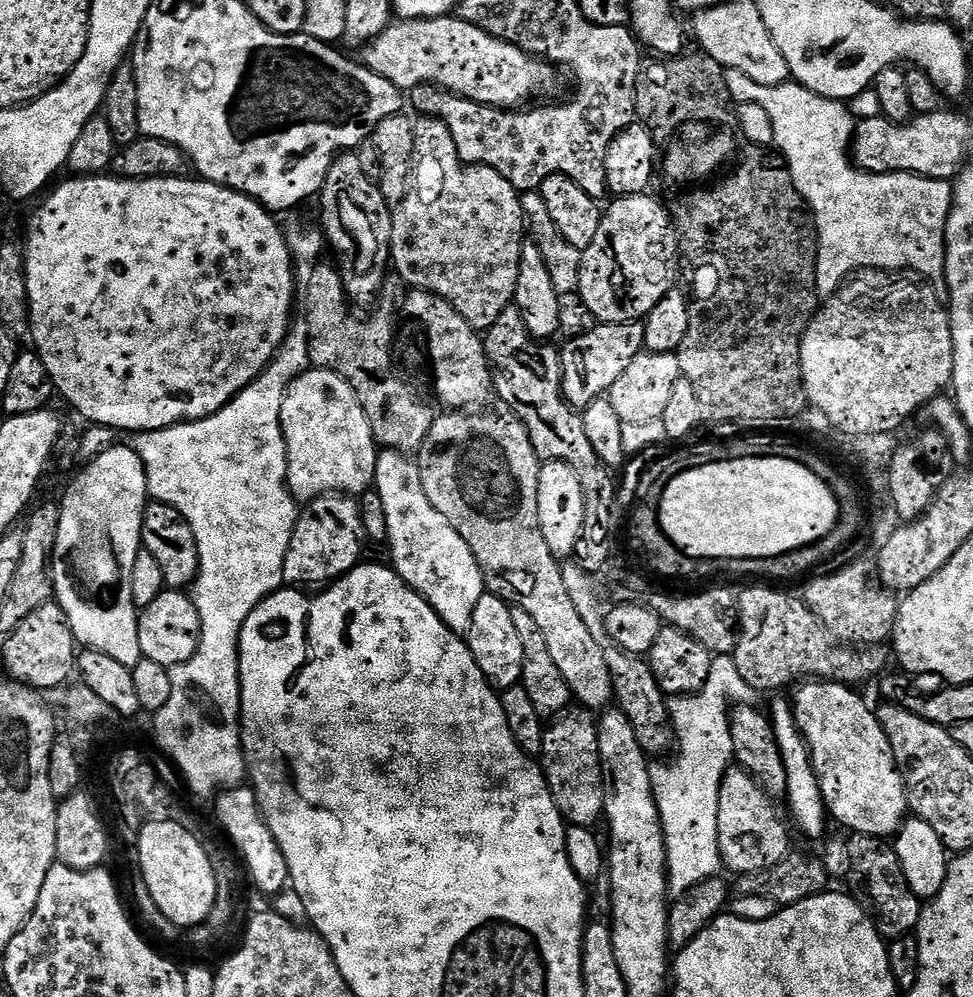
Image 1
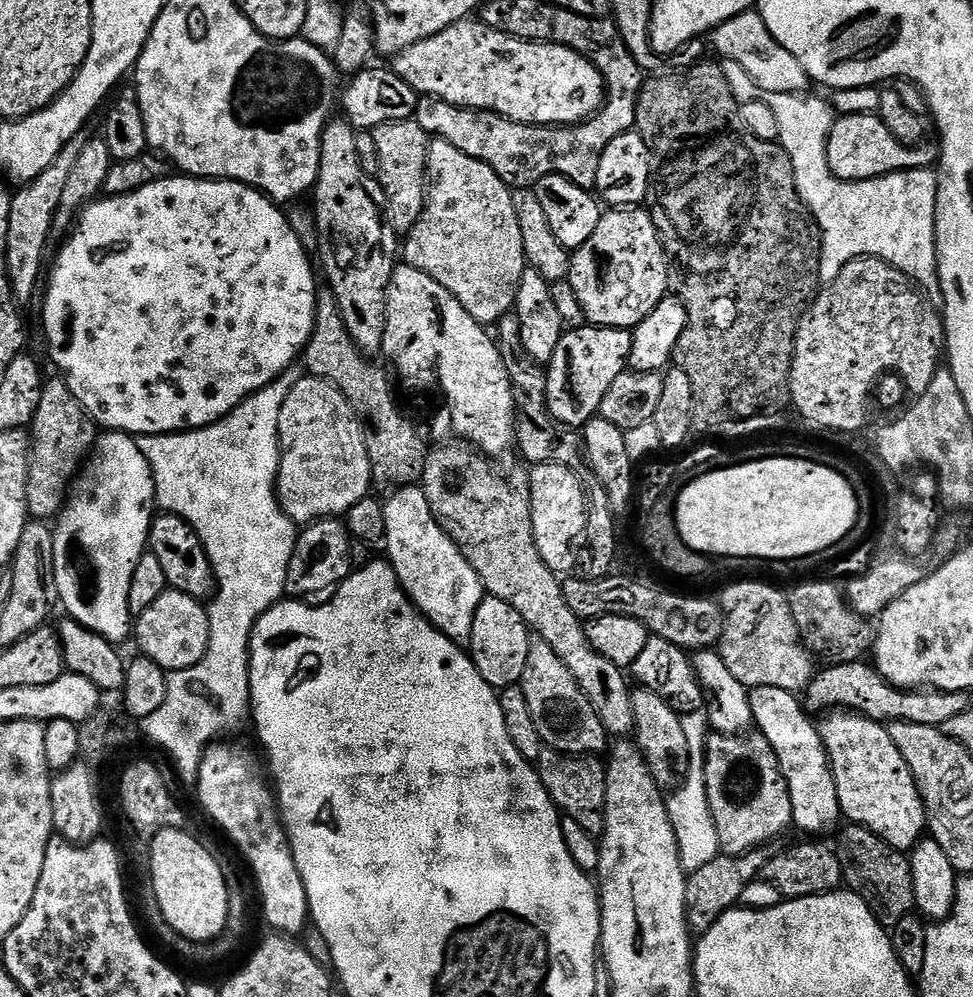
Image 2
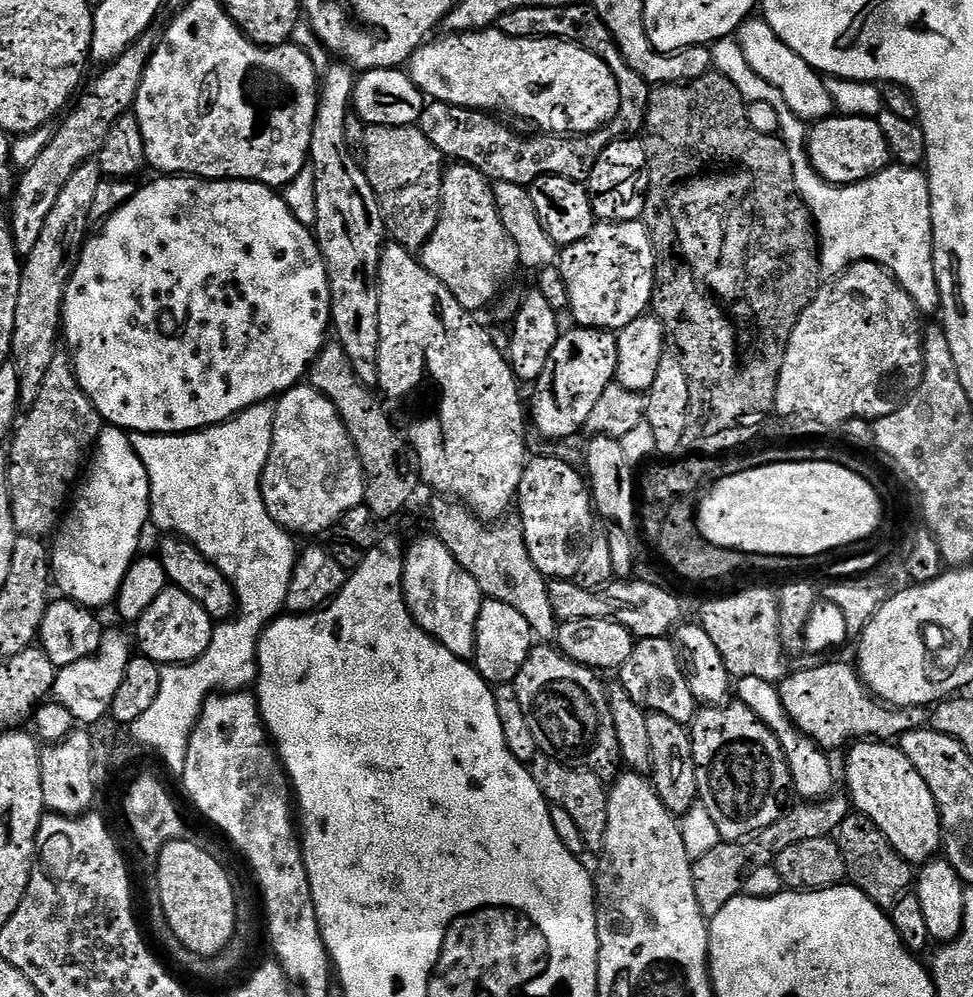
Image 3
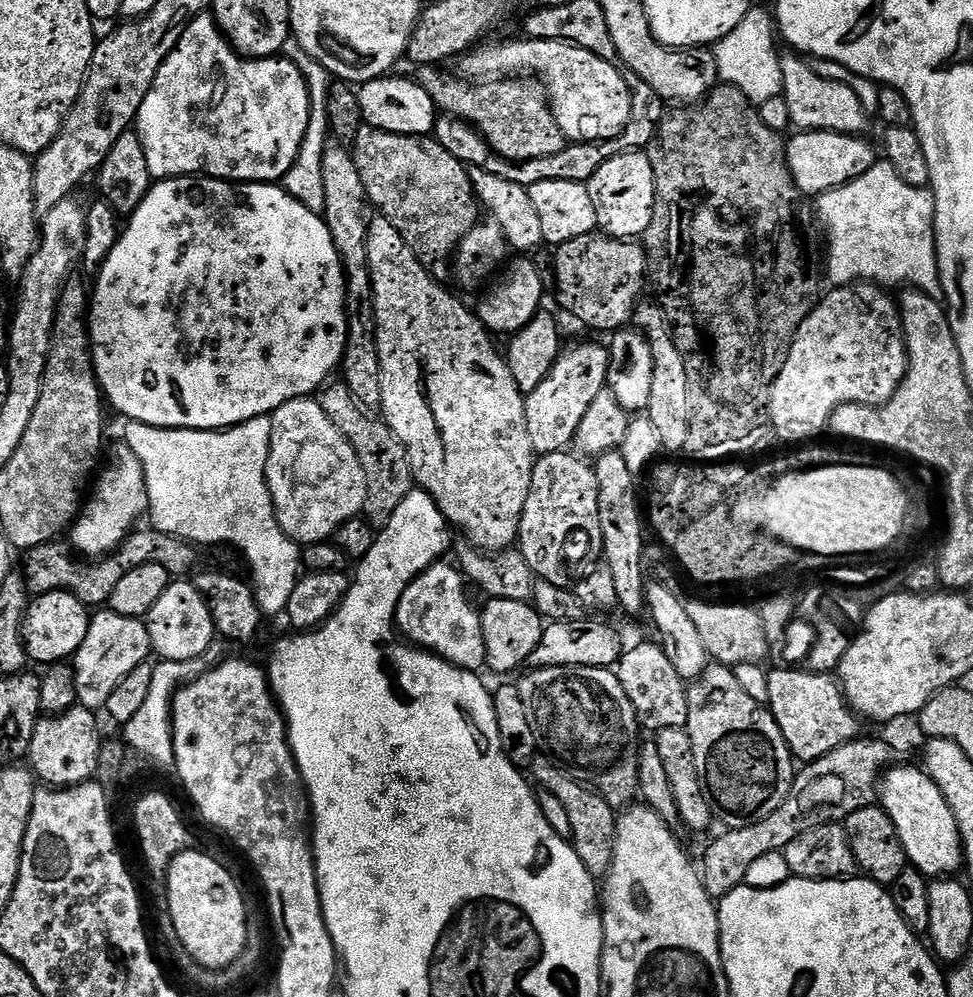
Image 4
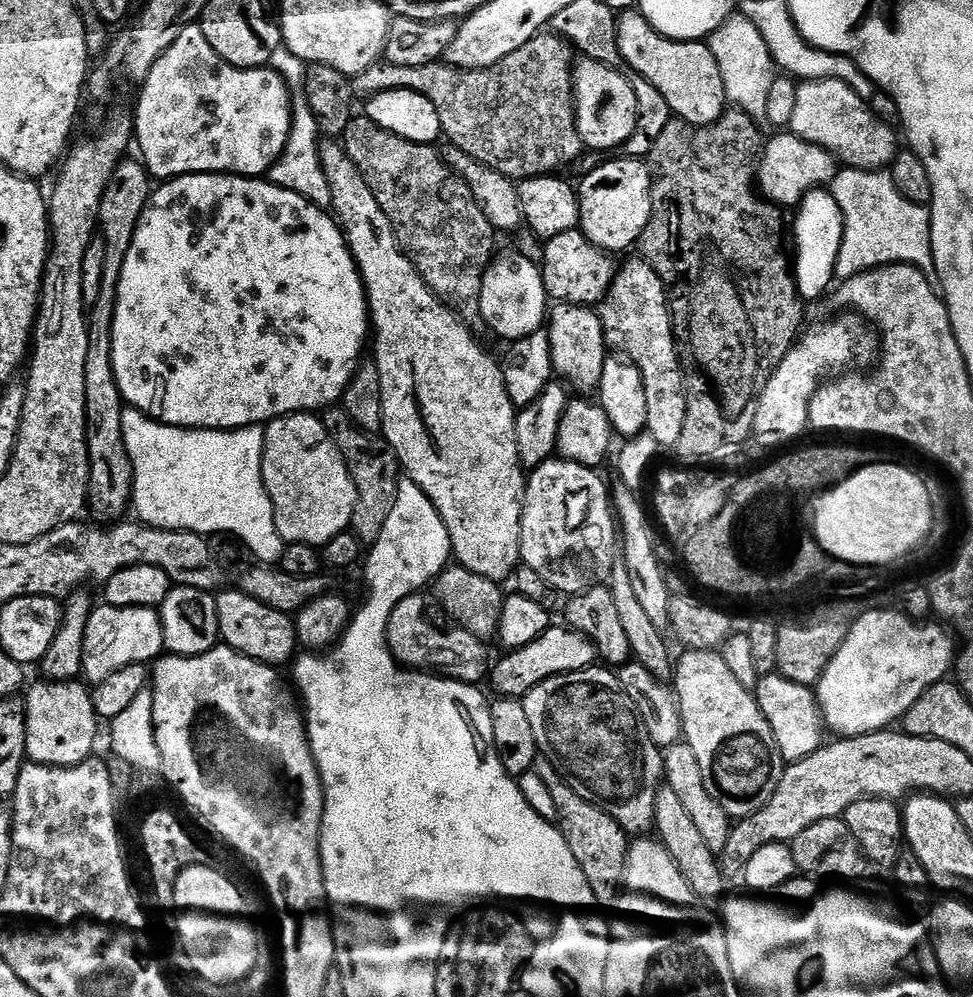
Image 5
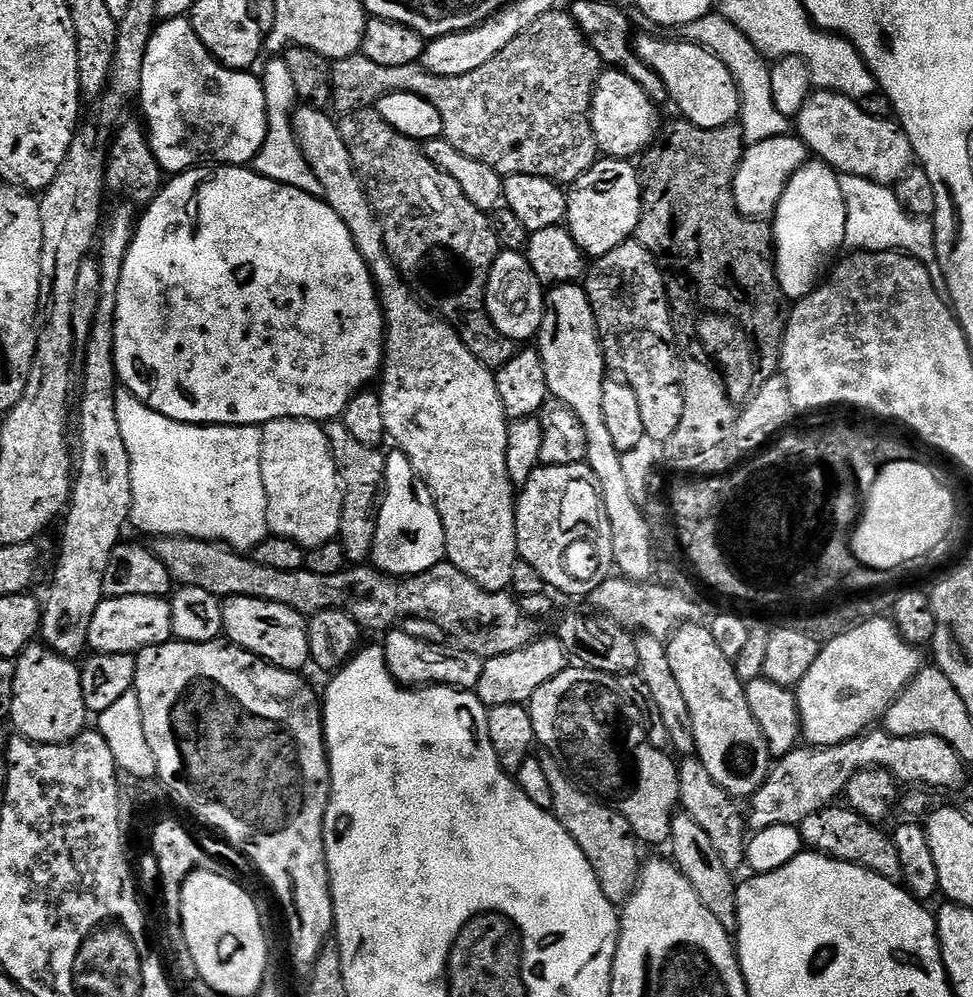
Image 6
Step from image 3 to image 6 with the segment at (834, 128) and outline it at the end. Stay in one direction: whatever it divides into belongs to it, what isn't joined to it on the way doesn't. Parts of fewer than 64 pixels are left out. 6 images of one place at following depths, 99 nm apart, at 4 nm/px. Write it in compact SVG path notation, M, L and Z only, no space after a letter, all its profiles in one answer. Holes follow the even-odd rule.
M781 134L774 138L766 138L766 142L749 144L745 147L744 157L734 178L734 200L743 216L768 218L773 215L794 174L803 164L807 164L810 153L799 135Z

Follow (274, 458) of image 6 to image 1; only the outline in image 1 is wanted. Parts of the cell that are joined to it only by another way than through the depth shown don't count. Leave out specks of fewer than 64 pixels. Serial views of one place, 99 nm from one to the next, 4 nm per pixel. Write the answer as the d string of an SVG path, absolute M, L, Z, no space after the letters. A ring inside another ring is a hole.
M309 367L286 390L286 398L282 398L280 425L286 442L288 489L297 502L333 494L359 494L373 487L378 445L362 410L362 402L358 402L358 394L350 390L350 382L346 382L346 378L325 368Z

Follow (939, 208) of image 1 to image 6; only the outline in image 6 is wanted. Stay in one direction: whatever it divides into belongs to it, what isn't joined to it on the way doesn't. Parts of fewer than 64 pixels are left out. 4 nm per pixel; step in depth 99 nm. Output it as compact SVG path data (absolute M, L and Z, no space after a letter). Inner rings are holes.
M709 14L698 18L698 22L684 25L682 36L692 44L710 50L715 56L722 58L722 62L726 62L726 70L730 70L740 91L738 123L744 131L745 145L766 142L766 138L781 135L780 124L784 124L786 118L778 114L778 106L774 106L774 90L770 90L772 70L769 61L754 46L754 42L750 42L750 38L746 38L746 34L742 34L742 30L734 26L734 22L719 14ZM840 176L842 198L846 198L845 245L857 252L902 252L927 266L934 290L942 297L948 296L948 283L942 274L942 266L936 263L936 230L928 218L912 216L898 202L895 191L889 185L879 184L857 176Z

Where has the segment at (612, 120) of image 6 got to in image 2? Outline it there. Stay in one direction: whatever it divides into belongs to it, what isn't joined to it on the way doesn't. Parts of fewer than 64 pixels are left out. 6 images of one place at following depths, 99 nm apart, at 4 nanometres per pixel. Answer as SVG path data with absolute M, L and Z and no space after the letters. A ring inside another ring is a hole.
M476 18L459 20L458 23L451 24L446 30L442 30L422 42L414 42L414 46L402 50L395 56L394 64L396 64L394 65L396 75L402 77L421 97L445 100L451 104L457 104L460 108L471 108L489 114L504 116L508 120L514 121L515 124L534 124L537 126L571 126L573 124L582 124L584 121L589 120L591 116L596 115L599 108L604 107L604 97L606 95L604 79L600 71L585 56L561 44L542 44L530 40L519 40L513 36L506 35L504 32L494 30L490 26L486 26Z

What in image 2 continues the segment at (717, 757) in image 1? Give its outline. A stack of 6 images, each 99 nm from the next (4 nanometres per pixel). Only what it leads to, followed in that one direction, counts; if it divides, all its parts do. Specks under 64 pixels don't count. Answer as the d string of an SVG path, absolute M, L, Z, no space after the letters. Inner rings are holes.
M703 711L689 712L683 717L686 730L686 742L690 742L690 770L683 784L667 797L670 822L674 826L674 834L678 838L680 861L685 873L691 874L694 870L702 870L706 862L721 855L718 842L718 830L714 826L714 818L710 814L710 802L706 790L704 777L704 745L710 735L708 717Z

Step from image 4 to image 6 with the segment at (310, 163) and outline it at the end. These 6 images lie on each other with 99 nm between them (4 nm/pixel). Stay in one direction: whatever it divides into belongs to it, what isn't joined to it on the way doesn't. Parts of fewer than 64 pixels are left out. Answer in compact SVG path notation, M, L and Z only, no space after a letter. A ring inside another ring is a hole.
M274 56L270 59L272 60L268 61L264 70L261 69L260 72L263 92L266 94L268 132L262 150L253 160L253 171L279 184L294 186L295 189L311 196L323 197L322 182L315 177L314 170L311 170L310 164L306 162L293 133L292 116L298 106L299 98L290 69L283 57Z

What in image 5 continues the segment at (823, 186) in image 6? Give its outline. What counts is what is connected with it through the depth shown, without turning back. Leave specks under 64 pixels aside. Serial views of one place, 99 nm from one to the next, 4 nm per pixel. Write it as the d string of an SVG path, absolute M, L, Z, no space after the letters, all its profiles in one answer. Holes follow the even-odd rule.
M814 188L806 193L804 201L795 209L794 215L796 215L796 248L794 244L796 285L800 297L806 302L812 302L824 291L827 293L833 287L832 280L837 279L836 263L844 237L844 215L831 191L824 188Z

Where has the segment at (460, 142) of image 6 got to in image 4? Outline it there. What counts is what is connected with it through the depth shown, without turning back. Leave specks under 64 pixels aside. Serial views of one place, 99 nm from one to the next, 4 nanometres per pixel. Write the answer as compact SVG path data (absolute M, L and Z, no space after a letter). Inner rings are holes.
M420 66L415 69L414 79L430 94L441 113L457 116L467 124L480 131L493 152L504 160L523 162L534 158L546 158L558 154L566 147L566 141L558 122L552 116L552 108L548 105L548 94L544 85L536 78L500 78L495 82L469 82L459 75L451 76L440 66Z

